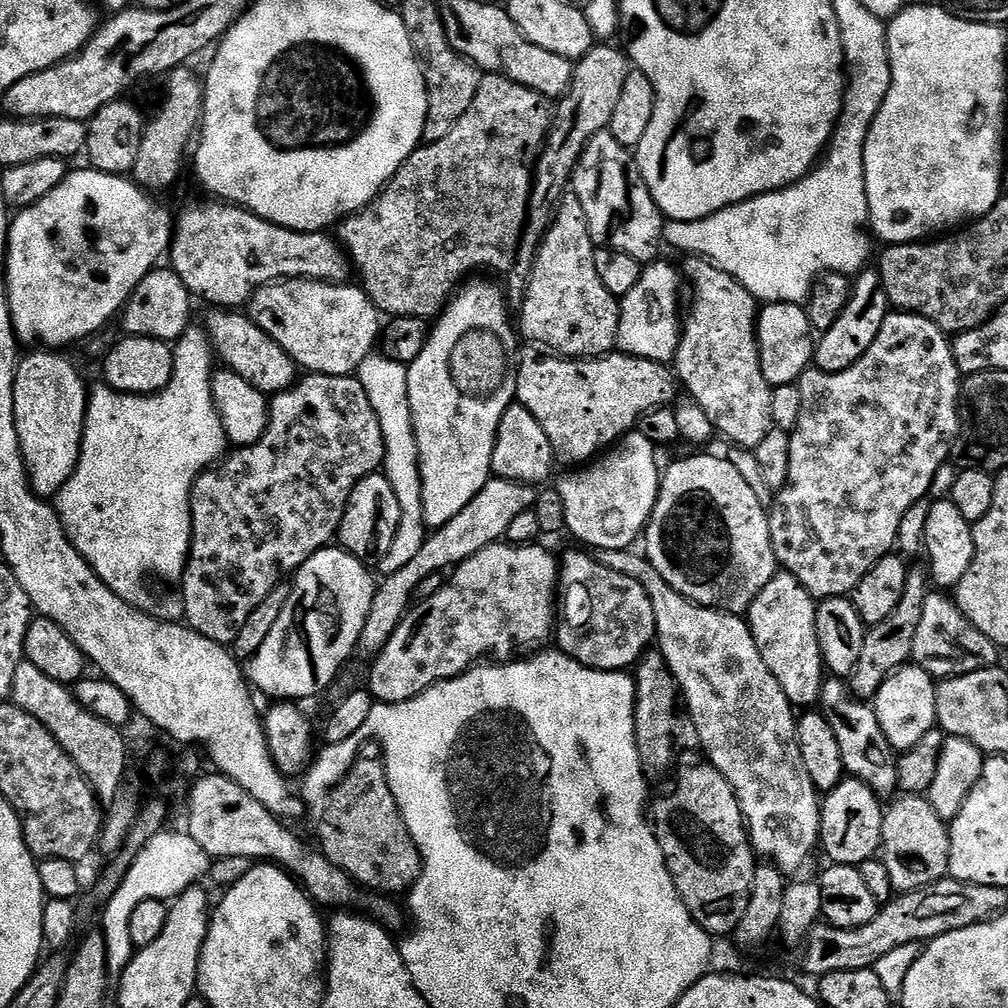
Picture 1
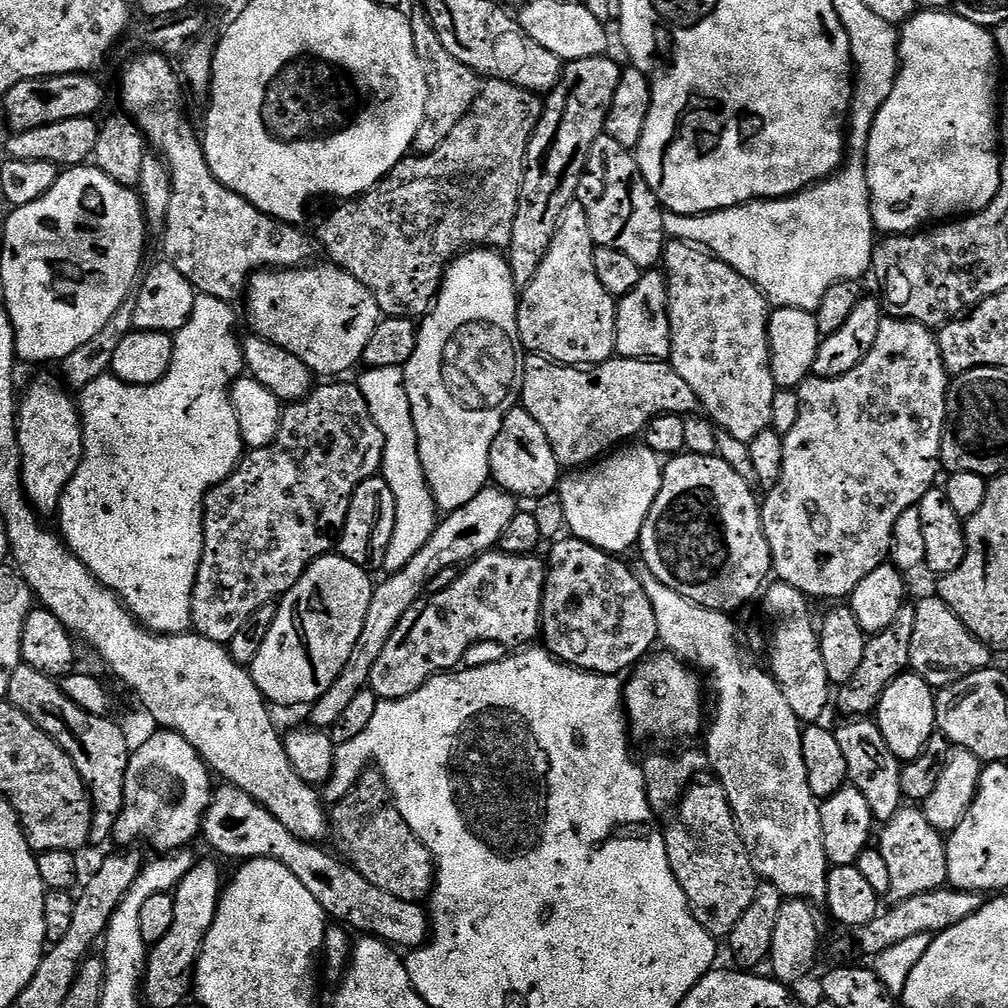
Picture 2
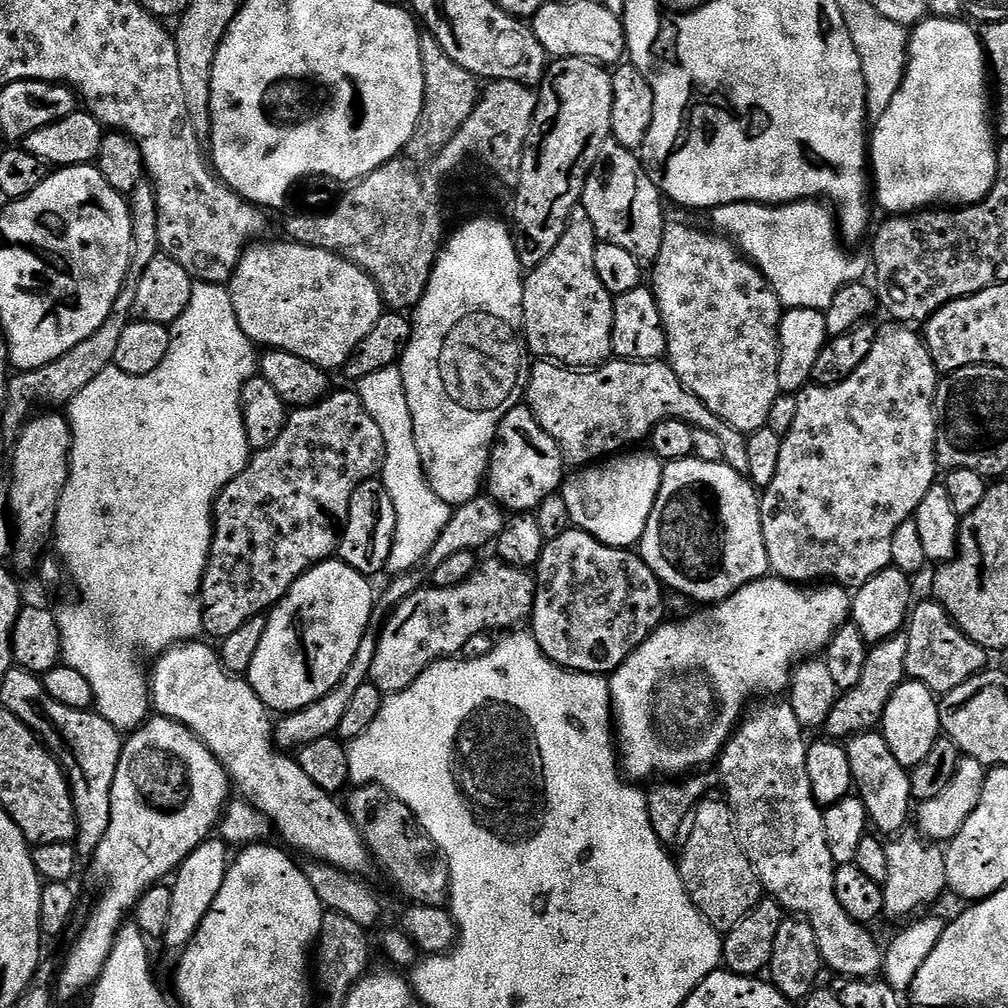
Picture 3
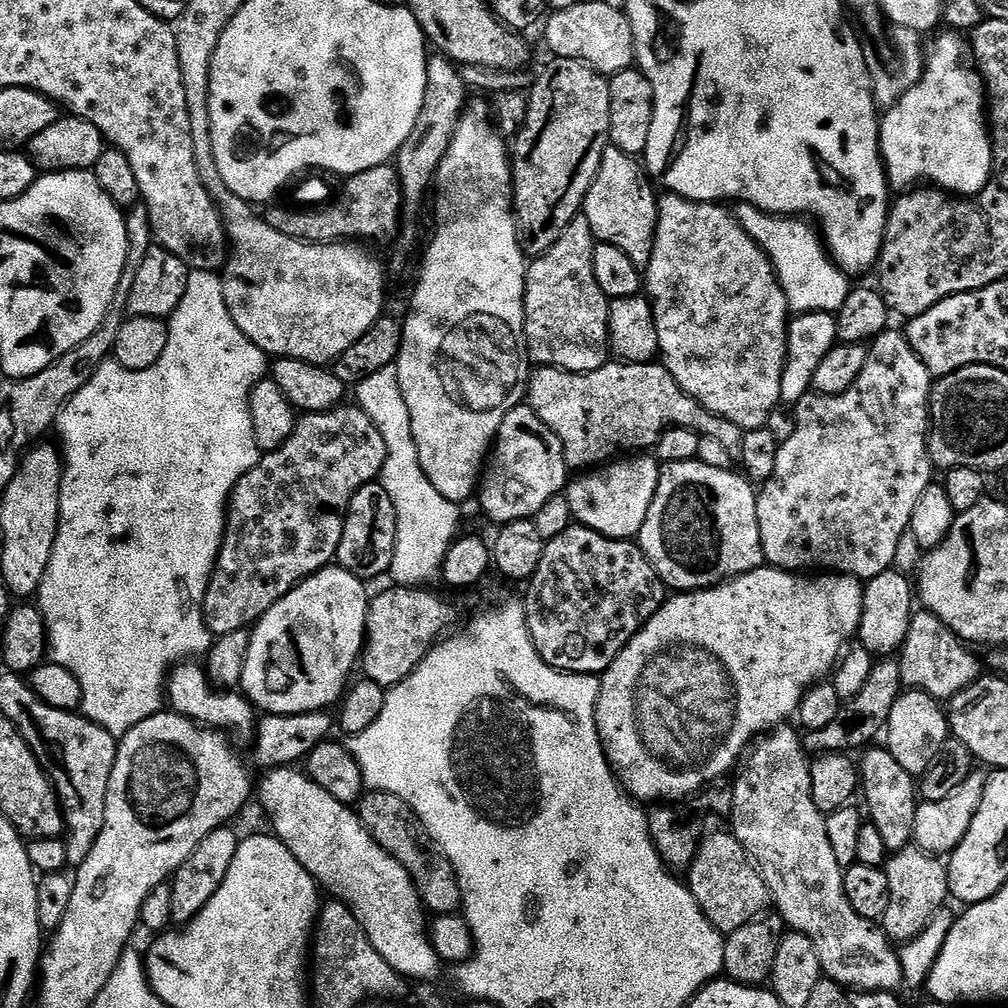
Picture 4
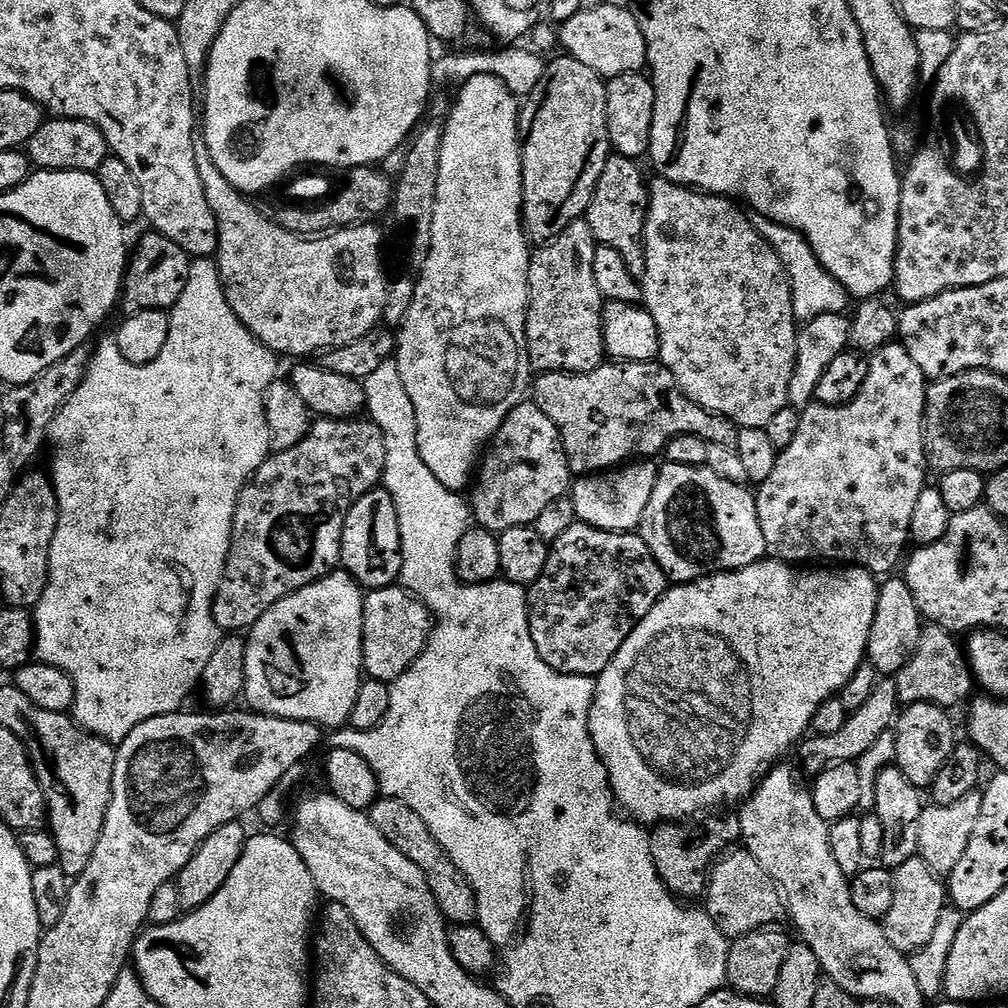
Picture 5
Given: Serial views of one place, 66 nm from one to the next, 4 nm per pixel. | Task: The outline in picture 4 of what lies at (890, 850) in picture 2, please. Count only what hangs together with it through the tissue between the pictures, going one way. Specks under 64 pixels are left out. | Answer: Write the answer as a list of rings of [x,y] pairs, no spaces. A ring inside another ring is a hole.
[[[909,846],[887,857],[886,871],[890,882],[890,902],[886,906],[882,927],[889,940],[903,946],[918,938],[918,934],[922,934],[930,924],[930,918],[947,905],[944,903],[949,903],[948,869],[943,859]]]

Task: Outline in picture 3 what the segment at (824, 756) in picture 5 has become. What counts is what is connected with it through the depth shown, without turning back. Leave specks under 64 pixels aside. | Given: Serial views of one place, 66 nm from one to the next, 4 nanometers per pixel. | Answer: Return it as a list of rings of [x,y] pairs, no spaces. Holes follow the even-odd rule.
[[[907,631],[897,636],[886,638],[882,642],[871,645],[866,654],[866,667],[862,669],[862,678],[834,702],[834,710],[830,710],[830,718],[826,718],[823,731],[837,742],[847,742],[863,732],[871,732],[883,721],[886,706],[899,684],[904,683],[906,670]]]

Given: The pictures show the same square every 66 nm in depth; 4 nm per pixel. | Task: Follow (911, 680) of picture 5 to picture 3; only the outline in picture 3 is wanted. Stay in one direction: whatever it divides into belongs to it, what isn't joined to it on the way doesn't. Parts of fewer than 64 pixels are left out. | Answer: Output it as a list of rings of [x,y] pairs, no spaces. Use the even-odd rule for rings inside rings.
[[[927,598],[913,607],[906,625],[908,641],[906,642],[907,679],[922,682],[931,692],[943,694],[954,690],[954,686],[962,686],[970,678],[985,671],[989,667],[989,653],[978,646],[950,618],[944,607],[935,599]]]

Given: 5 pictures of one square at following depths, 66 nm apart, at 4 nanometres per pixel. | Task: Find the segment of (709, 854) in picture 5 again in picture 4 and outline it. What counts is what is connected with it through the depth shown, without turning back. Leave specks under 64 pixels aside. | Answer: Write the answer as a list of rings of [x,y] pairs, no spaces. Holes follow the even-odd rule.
[[[708,786],[704,791],[683,802],[660,802],[647,813],[648,829],[652,835],[654,846],[662,858],[664,867],[669,870],[687,870],[691,868],[694,858],[700,849],[700,842],[705,835],[703,820],[707,816],[732,815],[732,790],[725,786]]]

